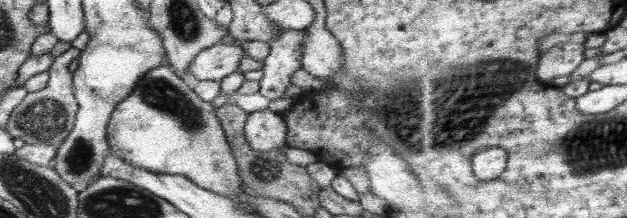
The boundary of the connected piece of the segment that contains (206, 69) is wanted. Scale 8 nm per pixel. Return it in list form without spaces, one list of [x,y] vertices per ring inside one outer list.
[[[235,39],[234,43],[218,44],[201,50],[194,60],[191,60],[189,74],[200,80],[221,81],[225,76],[238,71],[239,60],[247,54],[241,42]]]

